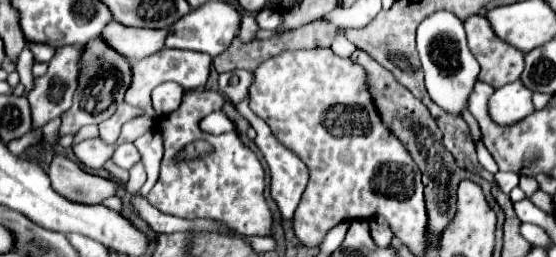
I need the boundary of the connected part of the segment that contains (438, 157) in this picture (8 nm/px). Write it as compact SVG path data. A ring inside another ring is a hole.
M355 51L351 55L351 61L359 63L367 71L369 93L373 97L375 107L379 109L383 123L407 147L407 151L413 155L413 161L421 169L423 185L425 185L425 203L427 203L427 213L429 213L429 231L439 233L453 217L453 197L455 197L459 181L465 177L477 177L477 175L467 173L465 169L455 165L453 155L445 149L443 135L441 135L435 119L429 115L427 107L417 97L413 97L413 93L391 75L391 71L381 67L365 51Z

